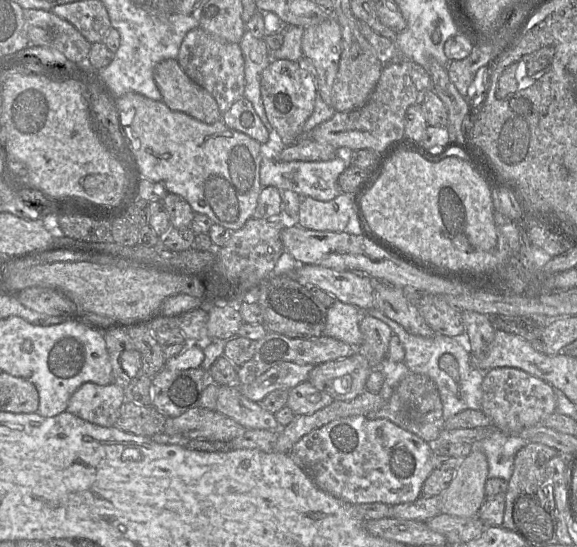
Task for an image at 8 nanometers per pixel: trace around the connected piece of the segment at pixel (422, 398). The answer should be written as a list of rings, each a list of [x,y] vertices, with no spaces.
[[[410,372],[394,388],[387,403],[379,410],[369,412],[369,419],[387,419],[428,443],[433,443],[444,429],[445,419],[440,395],[435,383],[427,376]]]

